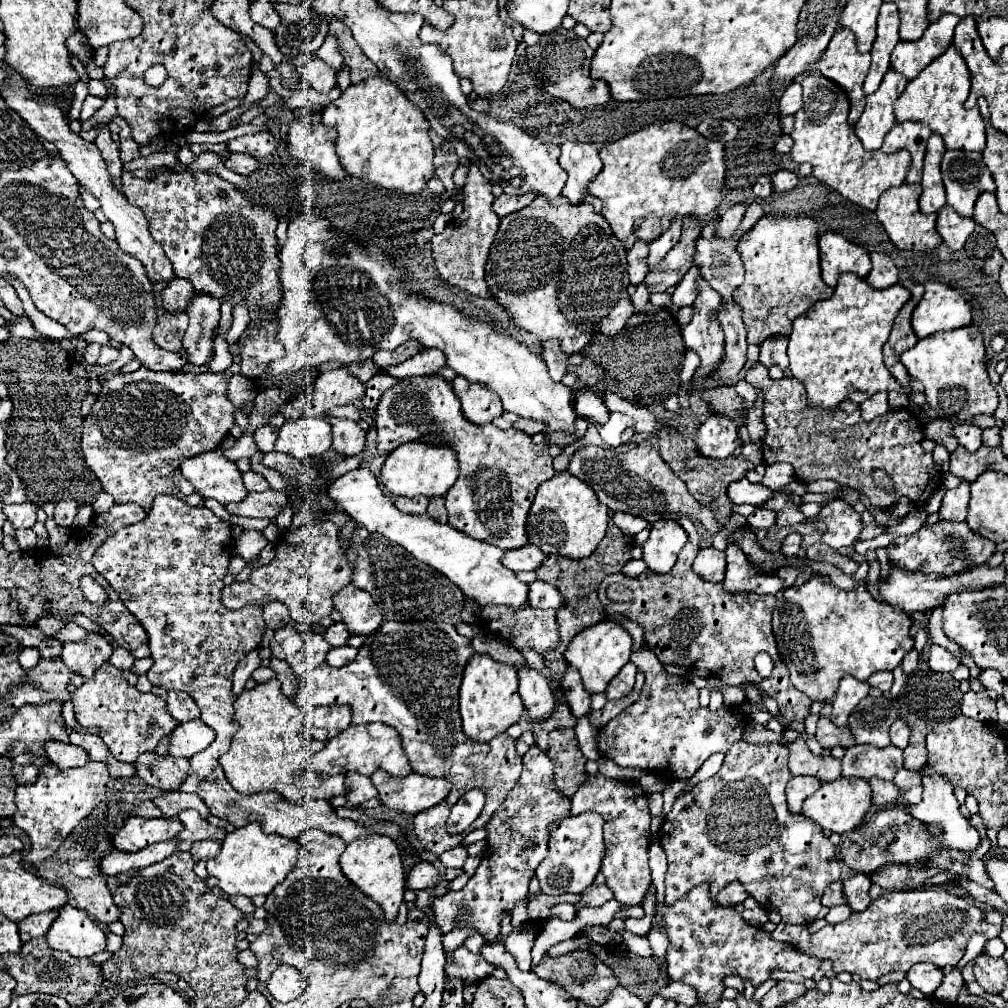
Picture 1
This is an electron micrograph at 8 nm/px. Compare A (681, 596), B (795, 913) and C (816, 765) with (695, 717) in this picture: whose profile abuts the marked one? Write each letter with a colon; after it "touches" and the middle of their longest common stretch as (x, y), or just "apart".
A: touches (655, 655)
B: touches (733, 744)
C: apart

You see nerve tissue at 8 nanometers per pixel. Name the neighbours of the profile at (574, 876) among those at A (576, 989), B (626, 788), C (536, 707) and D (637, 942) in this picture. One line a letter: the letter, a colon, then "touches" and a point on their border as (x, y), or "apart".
A: apart
B: touches (602, 831)
C: apart
D: apart

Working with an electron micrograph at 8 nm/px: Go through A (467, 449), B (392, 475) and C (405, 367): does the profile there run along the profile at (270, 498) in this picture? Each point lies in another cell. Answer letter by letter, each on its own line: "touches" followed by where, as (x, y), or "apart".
A: apart
B: apart
C: apart

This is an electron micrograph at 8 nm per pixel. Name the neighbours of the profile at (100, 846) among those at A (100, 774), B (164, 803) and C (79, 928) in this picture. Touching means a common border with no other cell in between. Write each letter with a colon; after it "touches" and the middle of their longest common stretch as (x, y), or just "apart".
A: touches (69, 834)
B: apart
C: touches (85, 912)

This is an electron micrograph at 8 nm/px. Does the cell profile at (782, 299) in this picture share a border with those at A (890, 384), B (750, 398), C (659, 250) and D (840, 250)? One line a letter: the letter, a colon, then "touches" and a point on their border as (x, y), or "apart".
A: touches (807, 310)
B: apart
C: apart
D: touches (820, 265)

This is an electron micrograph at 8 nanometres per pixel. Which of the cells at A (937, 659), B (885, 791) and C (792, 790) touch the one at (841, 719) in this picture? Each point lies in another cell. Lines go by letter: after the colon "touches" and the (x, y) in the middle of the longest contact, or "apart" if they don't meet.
A: apart
B: apart
C: apart

